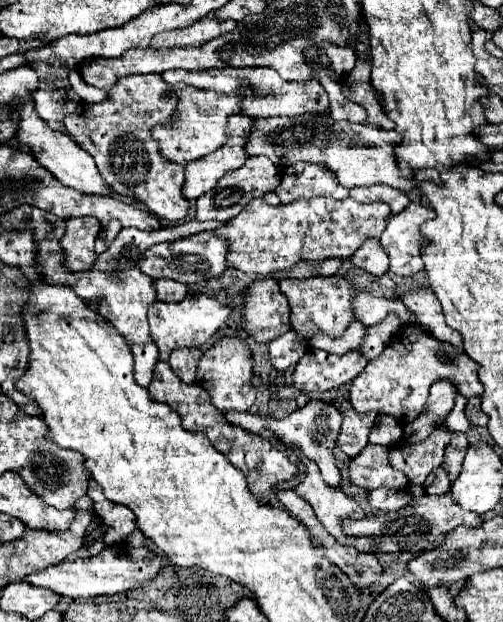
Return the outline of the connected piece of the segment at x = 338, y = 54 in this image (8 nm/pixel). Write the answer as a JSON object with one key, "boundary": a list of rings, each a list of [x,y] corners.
{"boundary":[[[328,44],[326,54],[330,56],[332,70],[336,72],[337,80],[339,81],[347,77],[348,74],[350,74],[350,70],[354,68],[354,64],[356,64],[356,54],[354,54],[354,50],[350,50],[350,48],[338,48],[338,46],[332,48],[332,46]]]}

